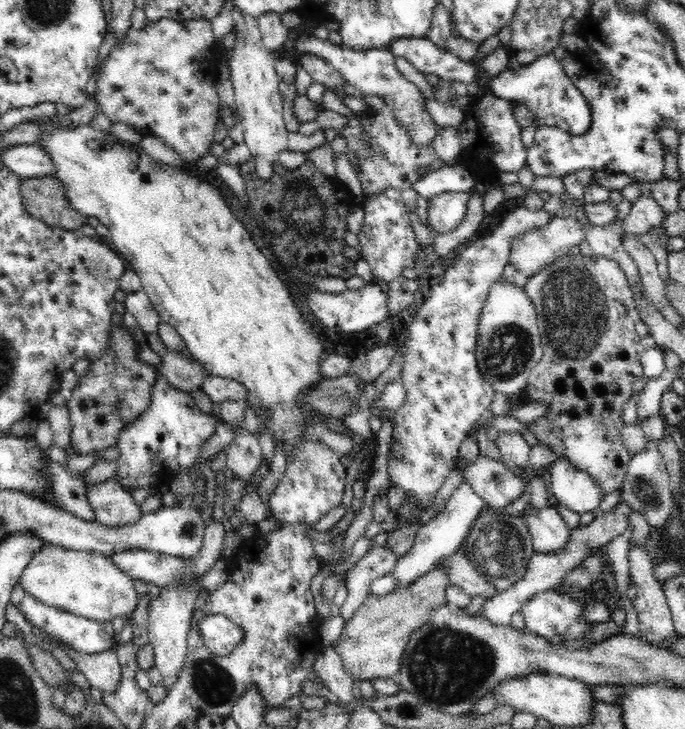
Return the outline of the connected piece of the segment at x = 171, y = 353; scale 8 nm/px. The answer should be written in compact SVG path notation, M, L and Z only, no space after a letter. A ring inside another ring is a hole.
M166 349L161 356L161 363L156 368L168 379L172 387L189 395L200 390L204 380L203 368L192 357L188 357L186 352Z

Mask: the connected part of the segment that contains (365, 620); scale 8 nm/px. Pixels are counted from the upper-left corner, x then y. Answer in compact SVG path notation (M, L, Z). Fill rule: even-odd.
M436 566L402 590L393 590L382 596L368 595L364 604L356 609L354 616L345 622L338 642L334 644L342 655L346 671L354 680L362 682L378 677L395 678L402 666L402 656L410 636L414 630L426 624L436 608L447 605L445 592L451 585L444 567Z

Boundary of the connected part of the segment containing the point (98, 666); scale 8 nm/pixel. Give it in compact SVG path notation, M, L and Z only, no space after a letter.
M30 625L35 636L41 636L46 642L64 648L65 653L74 660L79 671L84 674L94 688L98 688L102 692L114 692L117 689L117 684L120 684L122 678L122 667L118 662L117 649L110 647L100 654L83 654L83 652L72 650L71 646L67 646L63 642L51 640L41 628Z

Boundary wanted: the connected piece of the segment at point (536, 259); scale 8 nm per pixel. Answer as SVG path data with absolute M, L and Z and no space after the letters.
M555 215L548 224L536 228L536 230L530 230L518 238L514 238L512 242L512 248L510 248L509 264L519 272L515 280L515 286L524 288L526 282L536 276L536 272L548 264L552 264L554 260L558 260L559 256L568 253L568 250L575 244L581 244L584 241L586 235L584 235L584 229L582 229L582 223L574 217L563 218Z

